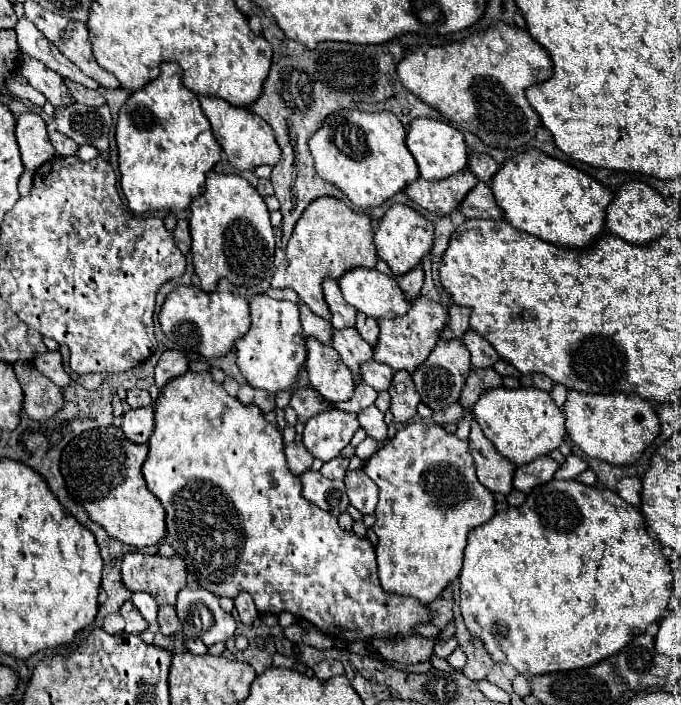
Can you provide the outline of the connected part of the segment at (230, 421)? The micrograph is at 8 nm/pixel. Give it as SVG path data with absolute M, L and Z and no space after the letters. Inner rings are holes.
M183 373L179 377L175 377L169 385L163 387L161 395L157 397L157 407L155 407L155 427L153 427L153 435L149 439L149 455L143 463L143 479L147 483L147 489L161 501L163 509L165 509L165 523L167 523L167 537L165 541L175 549L175 553L185 561L185 569L187 573L195 579L195 583L207 591L211 591L217 597L229 597L235 599L241 591L251 593L255 607L261 615L265 613L293 613L295 617L303 617L309 623L313 623L319 631L323 631L325 635L333 637L333 639L341 639L345 643L353 643L353 641L367 641L371 637L381 637L381 639L397 639L397 637L407 637L413 635L413 627L417 623L429 623L431 613L429 609L411 599L411 597L399 597L399 595L387 595L381 587L379 587L379 579L377 579L377 563L375 563L375 551L373 545L367 539L359 539L355 533L347 533L337 525L337 517L333 517L331 513L319 511L319 507L315 507L313 503L307 503L301 495L301 479L297 475L293 475L289 471L285 453L283 453L283 437L277 431L275 425L267 423L263 413L259 411L259 407L251 407L251 405L243 405L239 403L235 397L229 397L229 393L217 385L209 373Z

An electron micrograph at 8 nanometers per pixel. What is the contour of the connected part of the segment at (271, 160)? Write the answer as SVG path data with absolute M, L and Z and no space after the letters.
M199 97L199 101L203 107L203 113L207 115L207 119L213 125L213 135L219 141L219 145L223 147L231 167L235 167L239 171L253 171L255 167L261 167L261 165L279 163L281 149L275 141L271 127L263 119L259 119L259 115L255 115L247 109L233 107L227 101L217 99L217 97Z

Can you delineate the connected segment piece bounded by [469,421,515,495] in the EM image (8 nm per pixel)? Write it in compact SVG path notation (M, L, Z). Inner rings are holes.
M471 423L471 437L469 437L469 453L477 465L479 481L493 493L507 495L513 489L513 471L515 465L507 463L503 455L491 447L491 441L483 435L479 423Z

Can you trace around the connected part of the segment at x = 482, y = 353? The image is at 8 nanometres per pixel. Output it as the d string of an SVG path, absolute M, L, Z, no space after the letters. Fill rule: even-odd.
M467 331L467 335L463 335L463 343L467 345L467 349L471 353L471 365L473 367L485 369L485 367L493 367L499 361L499 355L491 347L491 343L487 343L475 331Z

